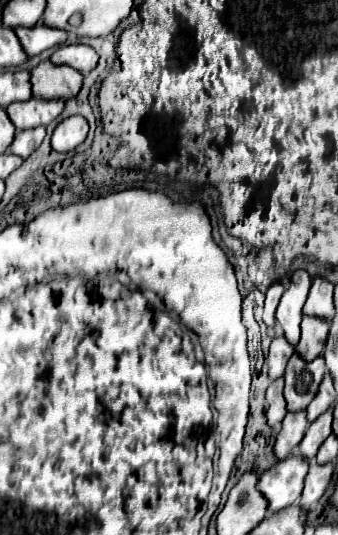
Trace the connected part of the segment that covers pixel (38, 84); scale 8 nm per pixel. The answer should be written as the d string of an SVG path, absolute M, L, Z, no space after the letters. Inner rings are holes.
M44 61L30 71L30 83L32 97L70 99L78 95L82 87L82 75L68 65L52 65L50 61Z

